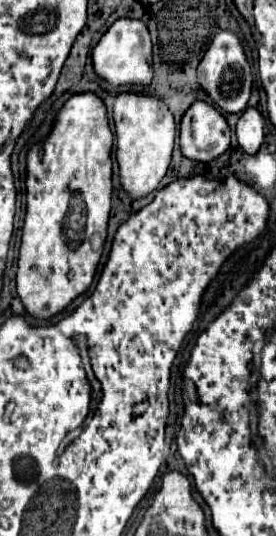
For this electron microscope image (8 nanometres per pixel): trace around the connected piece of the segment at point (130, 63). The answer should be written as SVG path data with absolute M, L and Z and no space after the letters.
M120 18L116 20L110 30L100 38L100 42L92 50L92 66L98 78L112 84L114 88L120 86L142 86L148 88L152 84L152 42L148 28L142 20Z

